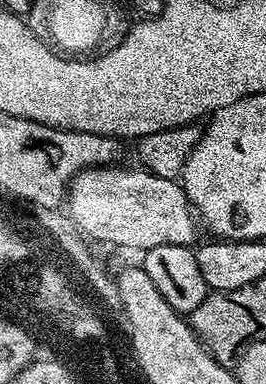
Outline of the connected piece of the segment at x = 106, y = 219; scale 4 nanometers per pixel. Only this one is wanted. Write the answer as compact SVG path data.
M113 165L82 170L73 178L67 190L66 209L80 232L93 242L100 241L143 252L162 245L191 246L197 242L198 221L181 184L178 181L161 179L141 167L126 169L124 165Z

